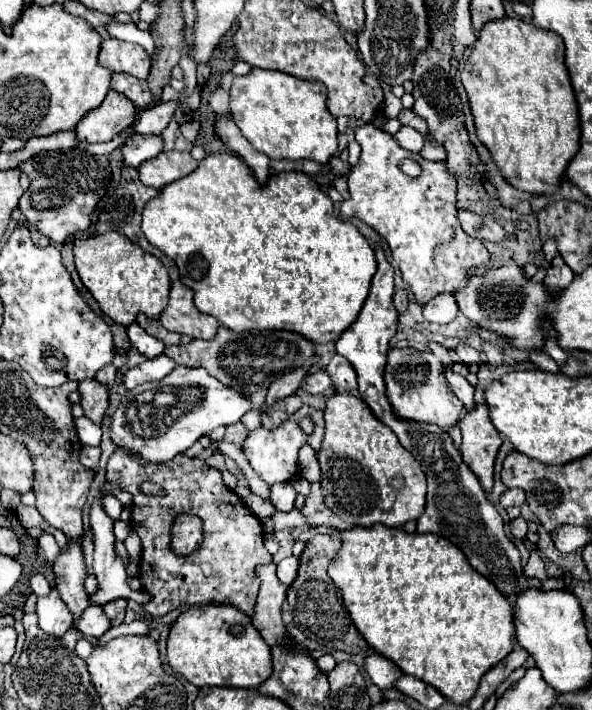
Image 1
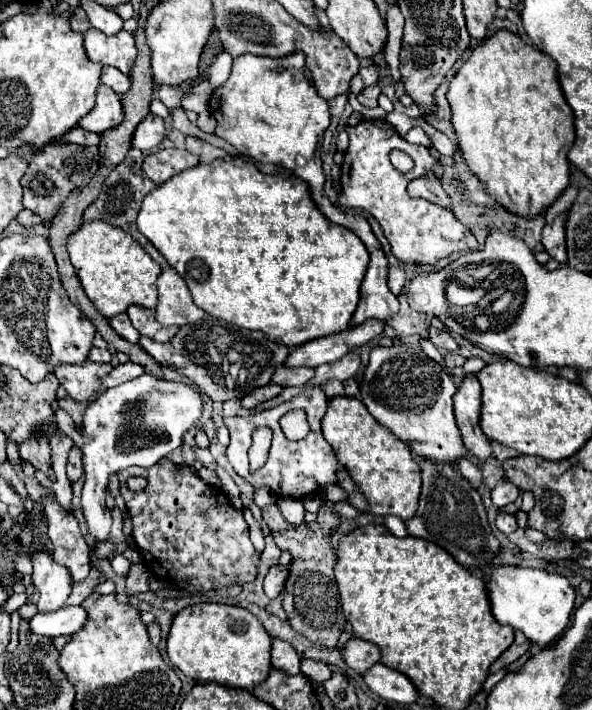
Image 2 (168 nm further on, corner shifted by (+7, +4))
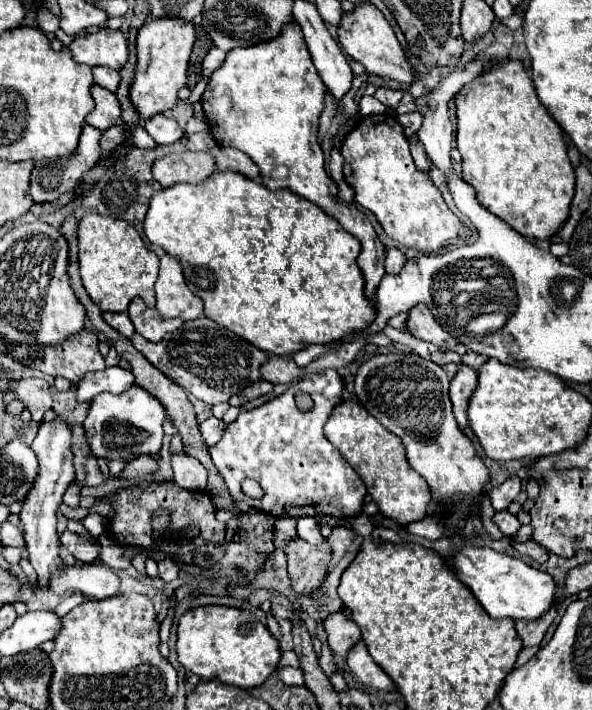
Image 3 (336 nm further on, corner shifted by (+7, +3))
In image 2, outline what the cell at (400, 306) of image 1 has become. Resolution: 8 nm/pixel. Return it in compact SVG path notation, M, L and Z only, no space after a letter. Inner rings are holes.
M390 266L390 268L388 268L388 286L390 286L390 290L392 290L396 296L400 296L404 284L406 284L406 274L404 274L404 270L398 268L398 266Z

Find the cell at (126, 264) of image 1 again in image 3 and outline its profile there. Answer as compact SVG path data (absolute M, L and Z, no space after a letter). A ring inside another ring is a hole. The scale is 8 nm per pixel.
M96 213L84 215L78 223L78 249L80 249L78 251L78 265L80 265L84 289L88 291L90 299L102 311L126 311L134 297L140 297L148 307L156 305L154 281L158 277L158 257L156 257L156 253L146 249L142 237L138 235L138 231L130 223L126 223L122 219L110 219L104 215L96 215Z

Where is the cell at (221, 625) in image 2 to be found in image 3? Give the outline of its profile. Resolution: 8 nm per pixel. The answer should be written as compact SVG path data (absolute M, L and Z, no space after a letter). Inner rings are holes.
M222 605L196 607L180 617L176 653L180 665L200 679L218 679L240 689L262 685L276 671L280 661L278 641L252 611Z

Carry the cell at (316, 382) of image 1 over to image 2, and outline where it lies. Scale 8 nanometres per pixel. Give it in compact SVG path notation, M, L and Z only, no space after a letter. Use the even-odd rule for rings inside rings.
M278 366L272 374L272 380L280 386L304 386L314 376L312 368L286 368Z

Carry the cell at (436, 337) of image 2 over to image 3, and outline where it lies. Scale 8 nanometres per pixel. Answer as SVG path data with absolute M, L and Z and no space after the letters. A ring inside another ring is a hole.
M416 305L410 313L408 313L408 331L424 341L430 341L434 345L438 345L440 349L452 349L456 345L454 337L450 337L442 325L434 319L434 315L430 315L430 309L426 305Z

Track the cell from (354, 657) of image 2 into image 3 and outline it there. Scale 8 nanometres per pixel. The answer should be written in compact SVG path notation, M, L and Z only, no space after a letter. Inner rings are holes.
M342 611L328 615L324 619L324 629L328 633L328 645L334 653L338 653L340 657L346 657L350 653L350 647L358 641L362 641L360 637L360 629L354 621L346 619L346 615Z

